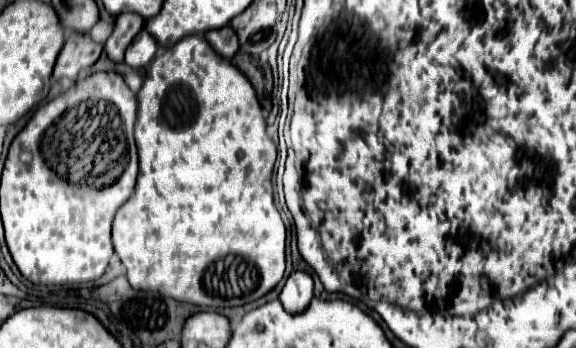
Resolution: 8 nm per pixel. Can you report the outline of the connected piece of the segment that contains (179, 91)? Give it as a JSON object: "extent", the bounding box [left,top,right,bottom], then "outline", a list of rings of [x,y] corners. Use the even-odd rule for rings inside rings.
{"extent":[112,35,286,309],"outline":[[[188,35],[180,39],[174,47],[166,49],[164,55],[158,55],[146,71],[144,85],[138,91],[138,117],[136,117],[134,135],[136,135],[139,157],[138,181],[132,197],[118,209],[112,225],[114,251],[124,263],[124,267],[128,269],[128,283],[134,289],[156,291],[176,301],[184,301],[200,307],[216,307],[216,309],[236,307],[256,301],[262,295],[266,295],[270,289],[274,289],[280,283],[286,265],[286,227],[272,197],[272,169],[276,161],[276,145],[266,133],[262,107],[246,75],[240,69],[236,69],[228,59],[216,55],[216,51],[212,51],[212,47],[202,35]]]}

